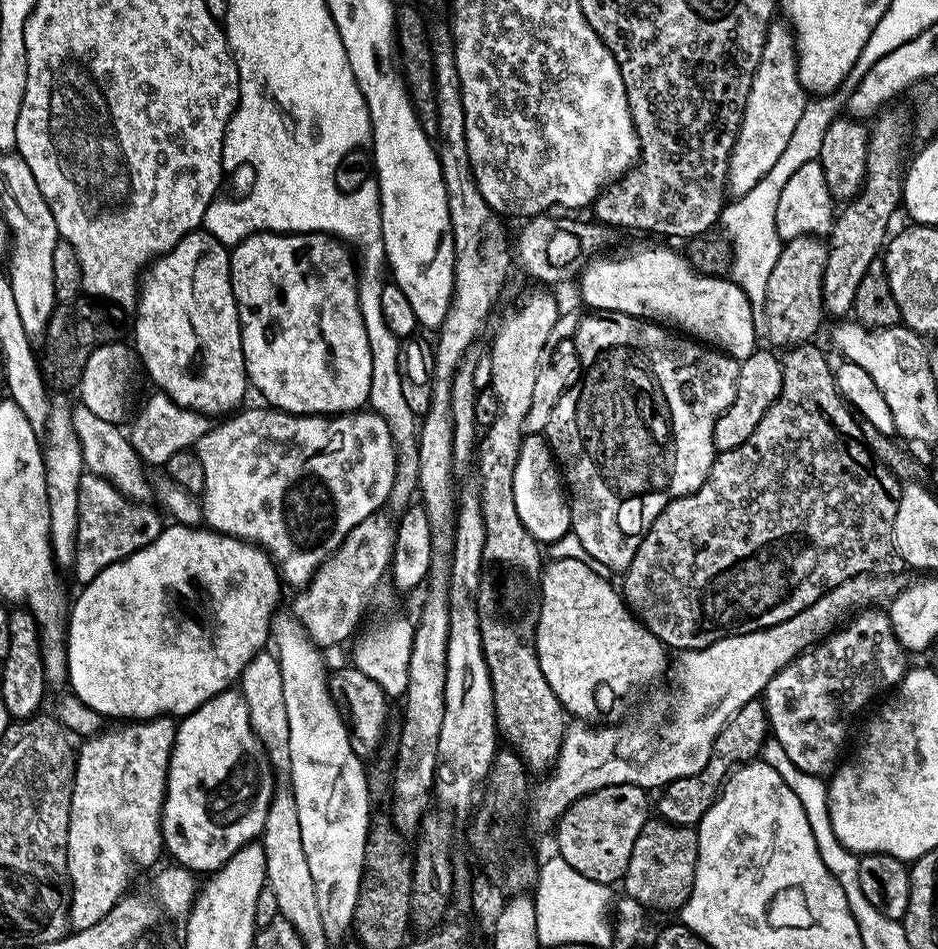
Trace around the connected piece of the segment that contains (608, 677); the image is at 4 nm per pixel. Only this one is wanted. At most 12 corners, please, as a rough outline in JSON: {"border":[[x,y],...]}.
{"border":[[583,560],[539,573],[538,666],[588,722],[663,644]]}

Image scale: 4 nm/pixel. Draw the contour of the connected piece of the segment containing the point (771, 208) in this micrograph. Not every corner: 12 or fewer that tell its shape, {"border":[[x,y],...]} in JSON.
{"border":[[840,90],[809,99],[770,174],[729,199],[718,224],[730,278],[766,329],[766,282],[782,247],[774,222],[786,182],[820,159]]}

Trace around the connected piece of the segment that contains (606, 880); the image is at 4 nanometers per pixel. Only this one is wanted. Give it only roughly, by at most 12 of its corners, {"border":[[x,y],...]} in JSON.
{"border":[[611,784],[554,825],[578,874],[623,881],[650,819],[649,793]]}

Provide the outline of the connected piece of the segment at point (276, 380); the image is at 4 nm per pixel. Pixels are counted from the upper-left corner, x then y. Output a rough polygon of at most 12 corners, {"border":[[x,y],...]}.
{"border":[[322,232],[230,252],[244,368],[296,416],[368,404],[358,268]]}

